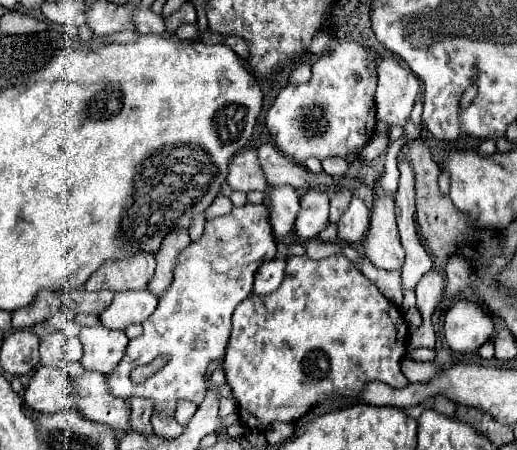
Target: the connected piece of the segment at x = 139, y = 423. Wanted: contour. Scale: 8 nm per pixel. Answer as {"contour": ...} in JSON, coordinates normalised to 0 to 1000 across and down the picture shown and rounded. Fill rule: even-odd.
{"contour":[[[259,884],[251,898],[255,898],[251,956],[275,960],[275,964],[294,964],[294,942],[290,942],[290,924],[294,924],[294,907],[290,902],[294,902],[294,893]]]}

